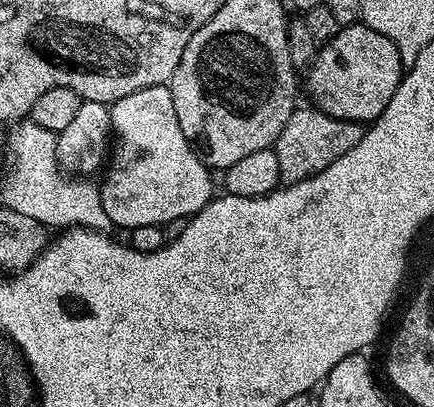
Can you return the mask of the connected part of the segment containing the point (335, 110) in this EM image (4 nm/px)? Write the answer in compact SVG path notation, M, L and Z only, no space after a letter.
M362 22L348 24L318 49L311 62L306 73L310 103L338 120L374 122L389 106L389 98L393 98L404 75L405 65L397 54L397 45L385 34L377 34Z

